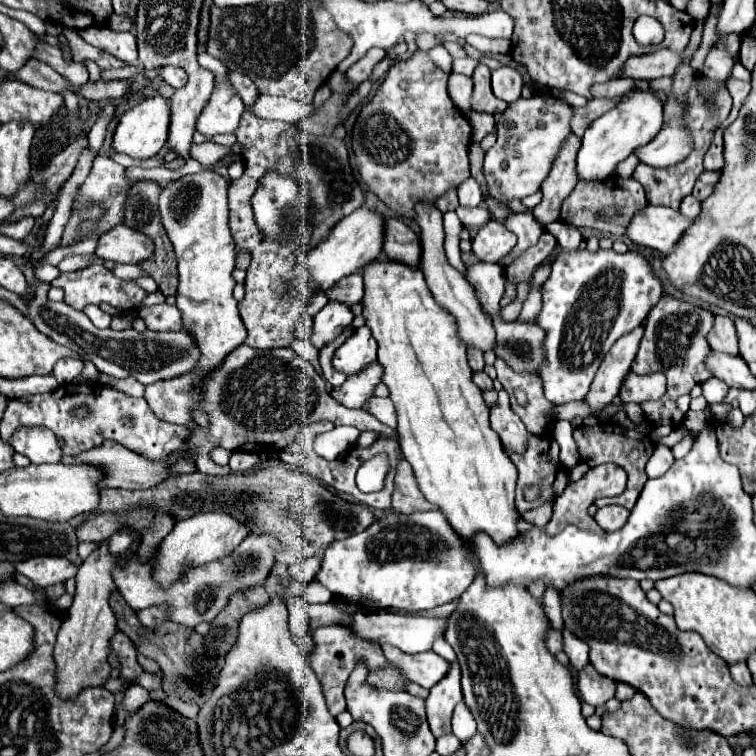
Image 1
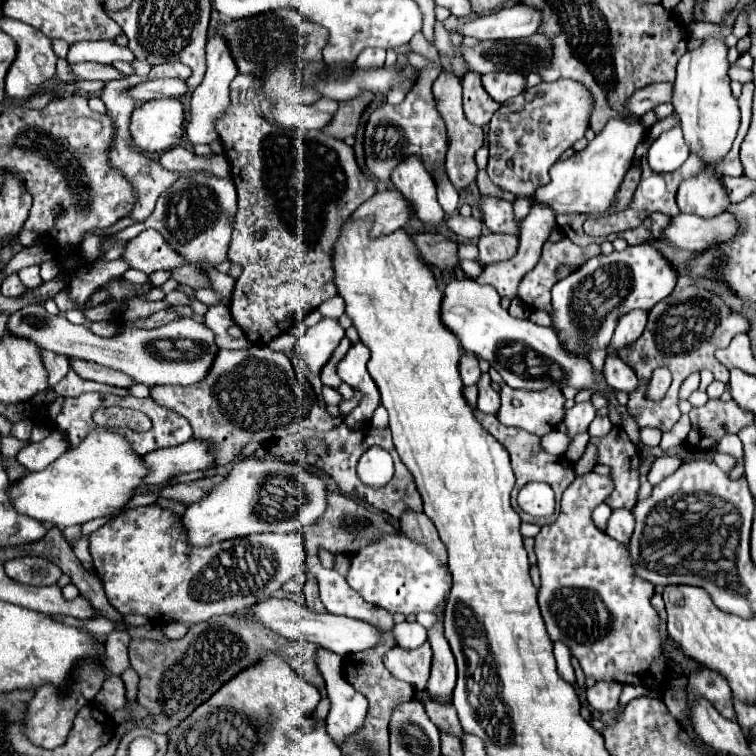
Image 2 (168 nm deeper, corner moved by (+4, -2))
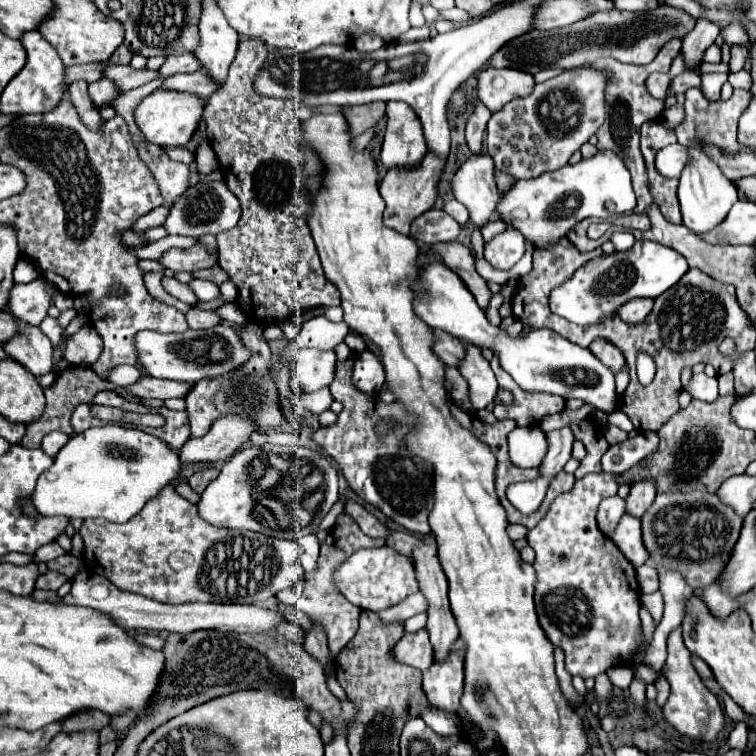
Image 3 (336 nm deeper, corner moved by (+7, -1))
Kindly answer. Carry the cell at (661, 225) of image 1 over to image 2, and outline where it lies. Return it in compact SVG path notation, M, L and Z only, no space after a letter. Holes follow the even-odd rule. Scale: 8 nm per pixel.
M728 212L710 220L680 214L672 218L672 224L664 230L664 242L674 248L704 252L708 246L728 242L732 236L736 236L736 232L736 218L732 218Z

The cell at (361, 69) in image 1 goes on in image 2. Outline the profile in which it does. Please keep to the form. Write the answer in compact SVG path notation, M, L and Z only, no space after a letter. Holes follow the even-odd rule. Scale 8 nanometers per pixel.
M366 48L364 52L360 52L356 66L358 68L380 68L384 64L384 58L386 58L384 48Z

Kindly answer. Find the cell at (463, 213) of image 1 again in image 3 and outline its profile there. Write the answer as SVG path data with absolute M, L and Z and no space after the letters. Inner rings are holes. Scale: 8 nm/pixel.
M429 209L411 223L411 237L427 245L439 241L453 241L461 233L461 225L443 209Z

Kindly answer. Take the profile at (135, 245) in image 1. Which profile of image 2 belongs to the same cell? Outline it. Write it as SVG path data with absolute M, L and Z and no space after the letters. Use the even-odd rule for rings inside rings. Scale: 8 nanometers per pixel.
M146 230L130 240L122 258L130 264L130 268L138 268L146 274L188 264L178 252L170 248L170 244L156 230Z

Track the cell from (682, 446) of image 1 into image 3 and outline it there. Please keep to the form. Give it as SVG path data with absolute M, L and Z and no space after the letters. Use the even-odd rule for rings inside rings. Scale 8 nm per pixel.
M643 479L643 481L635 481L631 485L631 495L625 499L627 501L627 513L641 517L645 513L645 507L649 507L649 503L653 501L657 489L655 483L651 479Z

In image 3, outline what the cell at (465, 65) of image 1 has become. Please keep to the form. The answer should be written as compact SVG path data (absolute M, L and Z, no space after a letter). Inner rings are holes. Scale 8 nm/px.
M659 5L647 13L629 13L629 11L597 11L591 17L553 31L531 31L505 43L489 59L491 67L509 67L535 75L543 69L573 69L583 63L591 63L599 57L613 57L621 63L647 65L659 49L673 37L683 39L695 27L695 19L685 11L671 5Z

